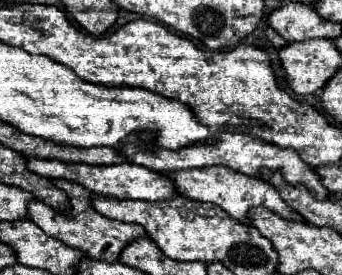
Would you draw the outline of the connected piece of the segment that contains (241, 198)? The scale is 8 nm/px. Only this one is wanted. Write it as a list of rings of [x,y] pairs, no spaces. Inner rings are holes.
[[[202,167],[202,169],[194,169],[194,171],[174,171],[174,175],[168,175],[168,179],[172,179],[172,183],[176,183],[174,187],[176,187],[178,195],[194,199],[194,201],[210,201],[210,203],[222,207],[230,217],[234,217],[236,221],[242,221],[242,223],[248,223],[248,211],[258,205],[278,213],[280,217],[302,221],[302,217],[296,215],[296,211],[292,211],[282,201],[280,193],[272,185],[264,183],[258,177],[248,177],[238,171],[230,171],[230,167]]]

